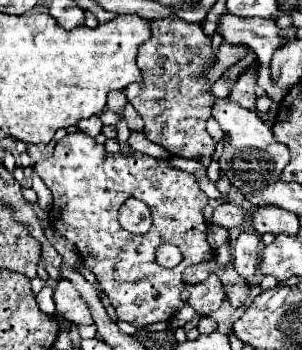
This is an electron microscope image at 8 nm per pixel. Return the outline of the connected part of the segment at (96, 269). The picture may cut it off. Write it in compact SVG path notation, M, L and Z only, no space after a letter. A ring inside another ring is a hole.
M81 131L65 135L55 145L53 157L37 163L33 167L33 171L43 179L43 183L53 193L53 205L49 211L51 225L63 237L67 237L71 243L75 243L79 255L83 257L83 263L87 267L91 267L93 273L97 275L99 285L111 299L111 305L115 307L119 319L131 323L137 329L143 329L145 325L173 319L175 313L183 305L193 307L199 315L211 315L221 307L221 303L225 299L225 291L223 291L223 283L217 277L207 279L205 283L197 283L197 285L187 285L181 281L181 273L185 267L213 257L213 249L205 241L207 221L201 213L203 207L207 205L207 195L199 189L193 175L173 169L173 167L169 167L167 161L159 161L159 159L143 155L143 153L133 153L129 157L125 157L121 153L107 155L103 145L95 143L93 137L89 137ZM129 197L141 199L151 209L153 225L147 235L133 235L133 233L125 231L117 221L117 211ZM161 243L173 243L183 251L183 261L175 269L165 269L155 263L155 251Z

